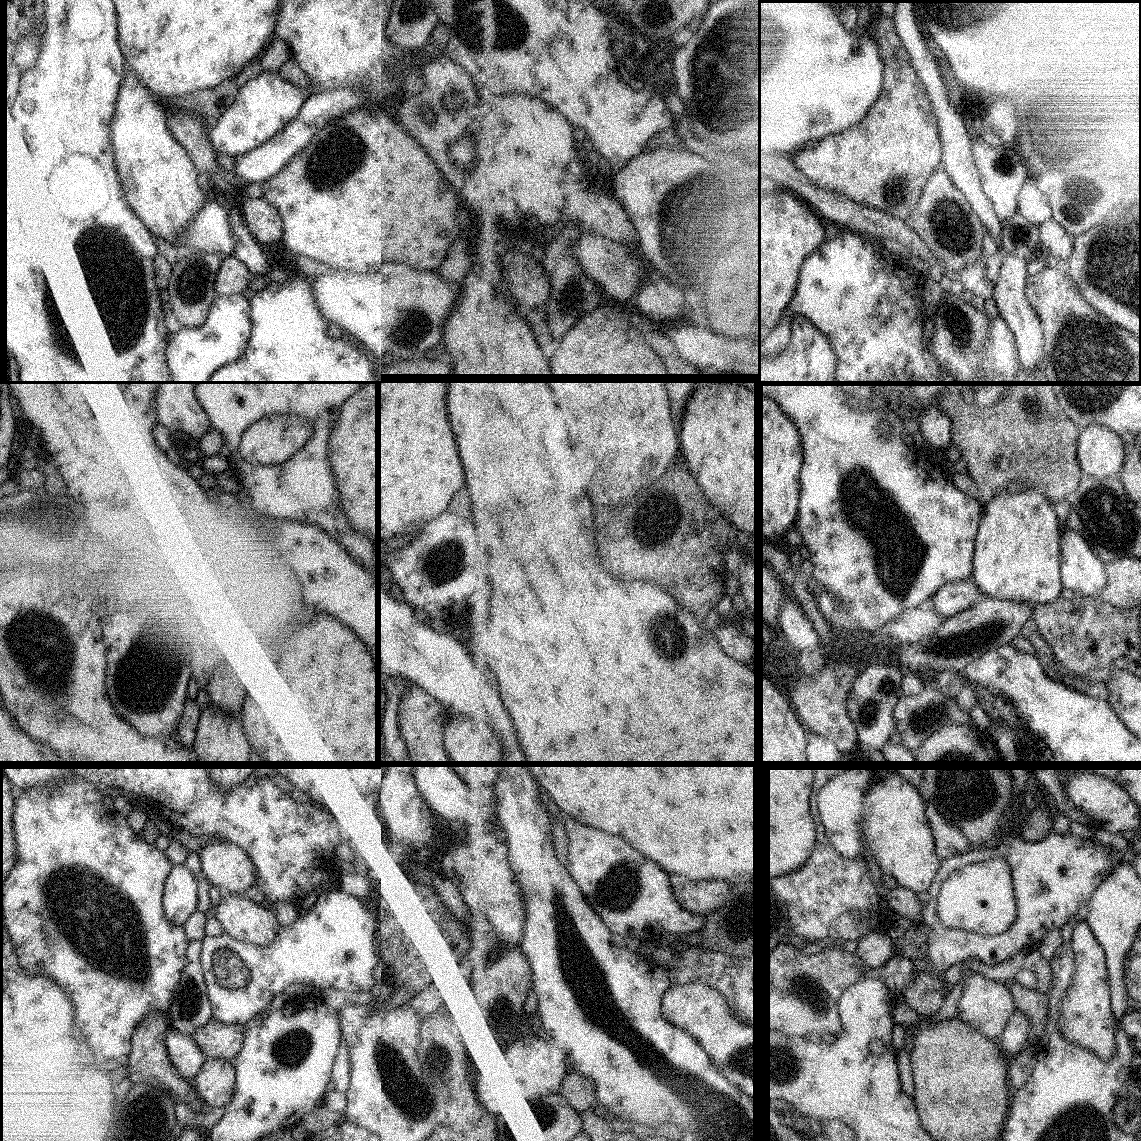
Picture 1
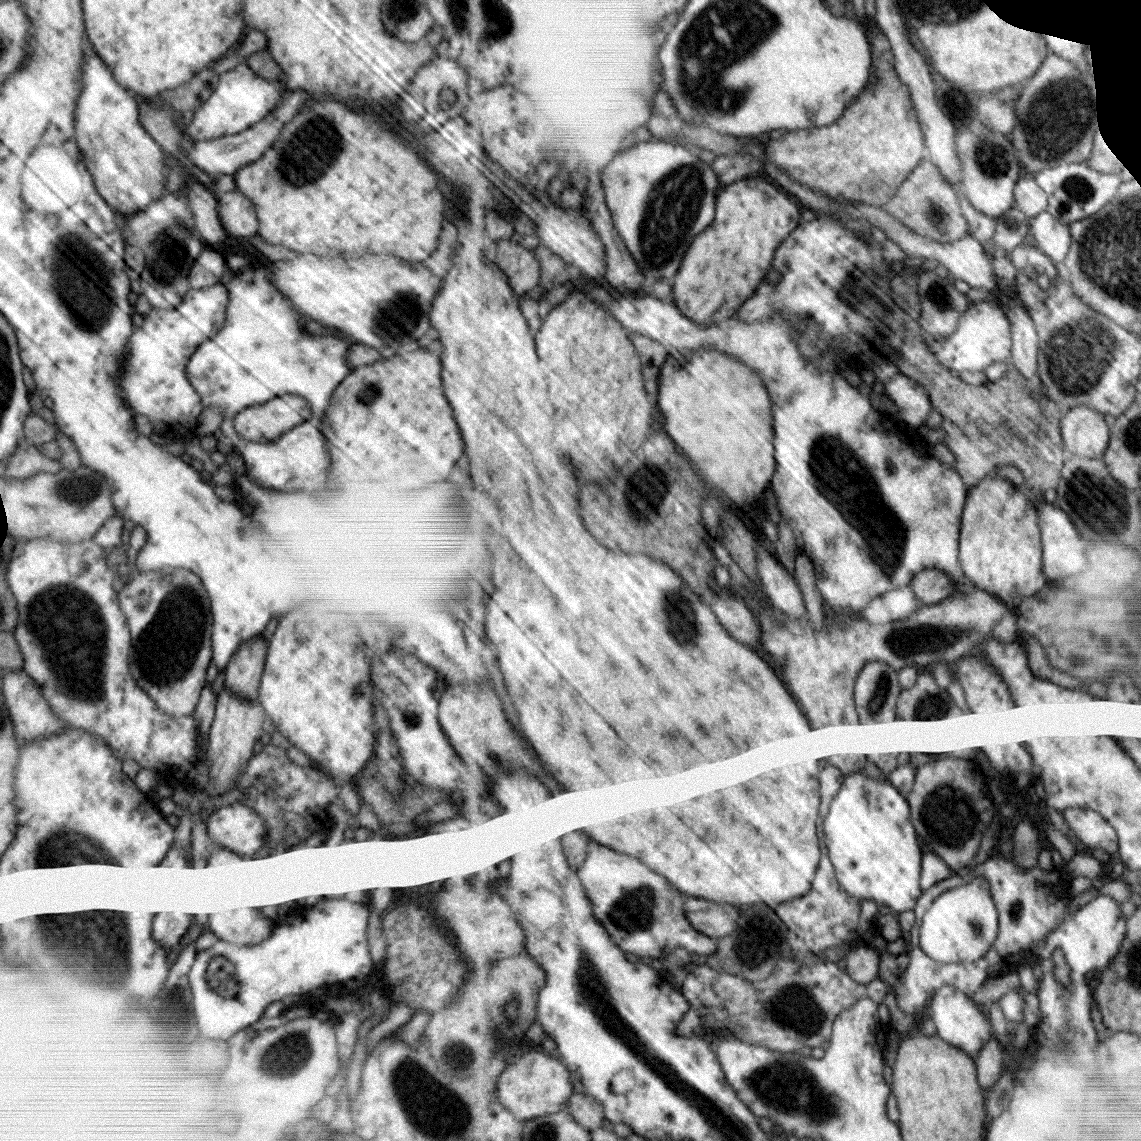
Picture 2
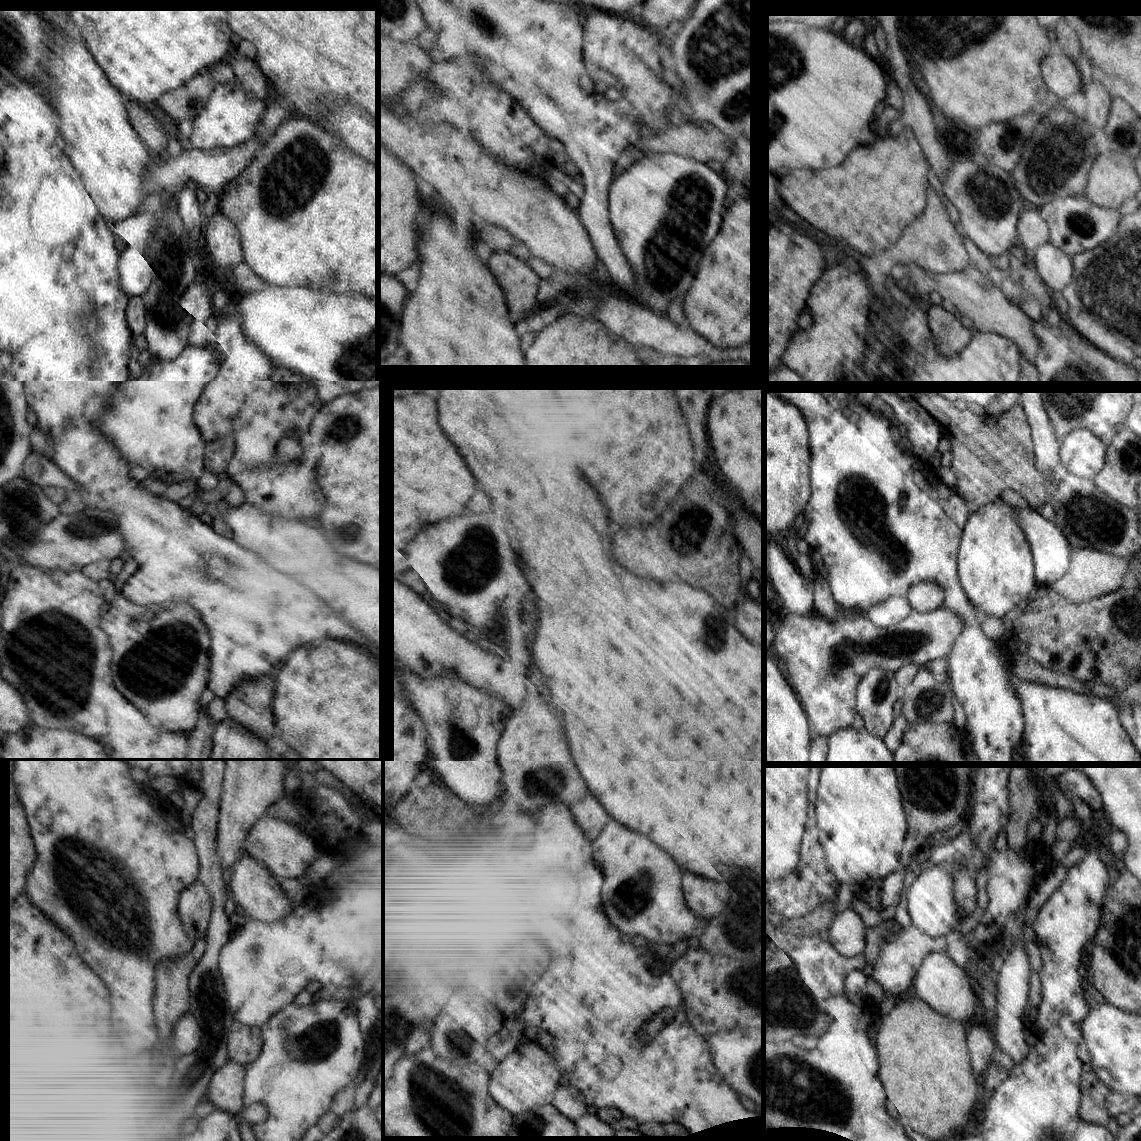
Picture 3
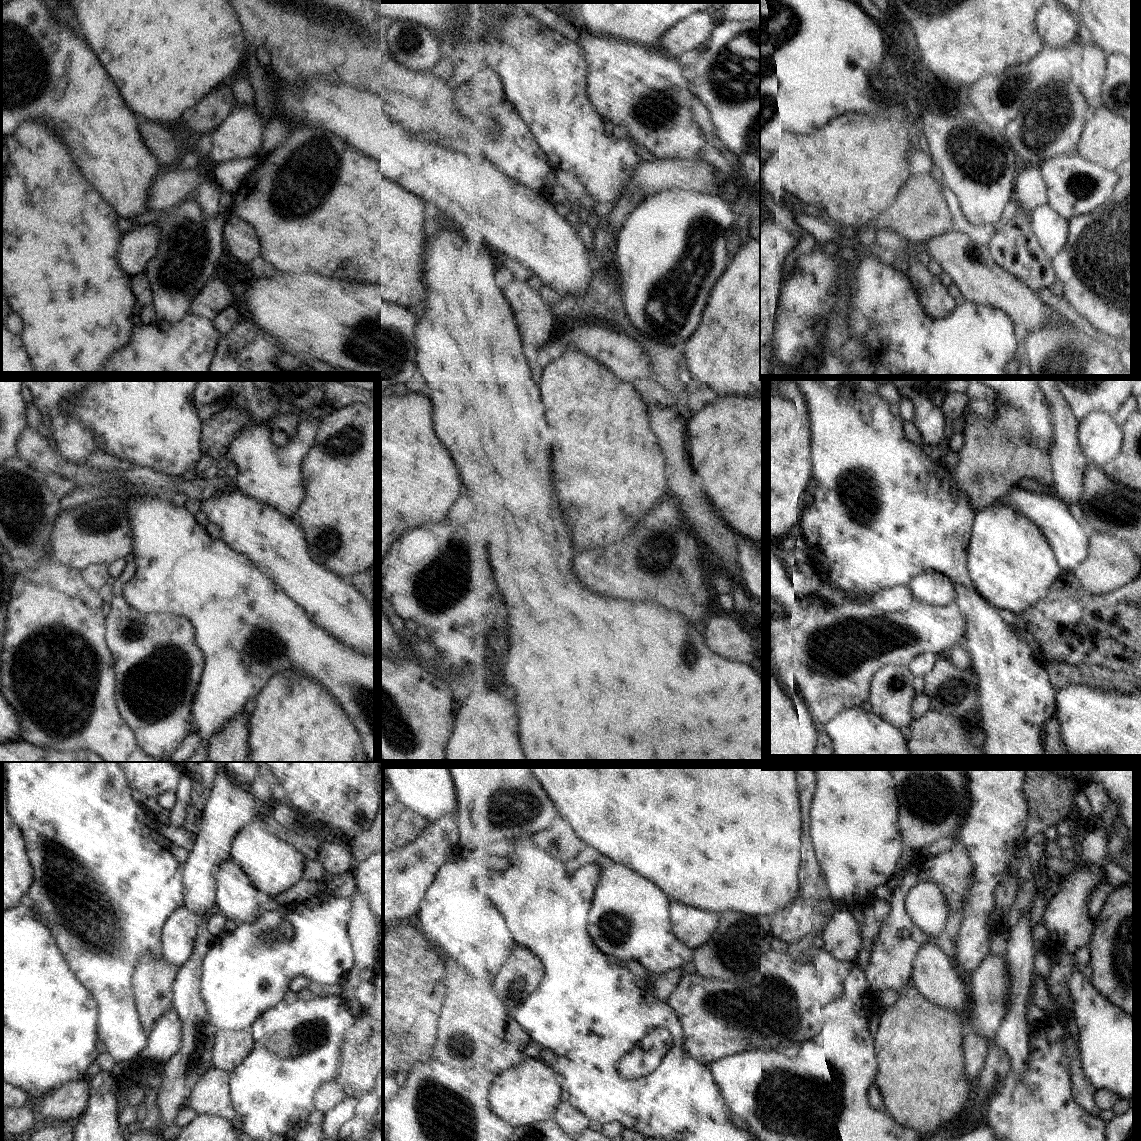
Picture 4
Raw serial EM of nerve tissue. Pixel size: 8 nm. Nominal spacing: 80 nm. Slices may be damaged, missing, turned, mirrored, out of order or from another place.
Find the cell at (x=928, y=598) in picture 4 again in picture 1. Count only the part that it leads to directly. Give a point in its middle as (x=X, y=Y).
(x=953, y=599)

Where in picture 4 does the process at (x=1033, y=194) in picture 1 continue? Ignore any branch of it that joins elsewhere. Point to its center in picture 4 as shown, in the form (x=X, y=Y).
(x=1032, y=192)

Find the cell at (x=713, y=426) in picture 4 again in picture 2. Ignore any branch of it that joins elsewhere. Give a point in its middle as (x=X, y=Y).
(x=717, y=413)

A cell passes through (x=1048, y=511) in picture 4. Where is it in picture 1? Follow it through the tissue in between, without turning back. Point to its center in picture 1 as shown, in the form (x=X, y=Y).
(x=1083, y=571)

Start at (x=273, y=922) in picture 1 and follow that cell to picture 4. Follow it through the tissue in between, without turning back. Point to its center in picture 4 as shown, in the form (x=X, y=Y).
(x=236, y=896)

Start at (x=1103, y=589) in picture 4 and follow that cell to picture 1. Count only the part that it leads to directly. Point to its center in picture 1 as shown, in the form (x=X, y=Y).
(x=1131, y=582)

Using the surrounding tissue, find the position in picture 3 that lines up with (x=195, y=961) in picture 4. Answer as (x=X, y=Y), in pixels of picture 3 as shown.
(x=208, y=951)

